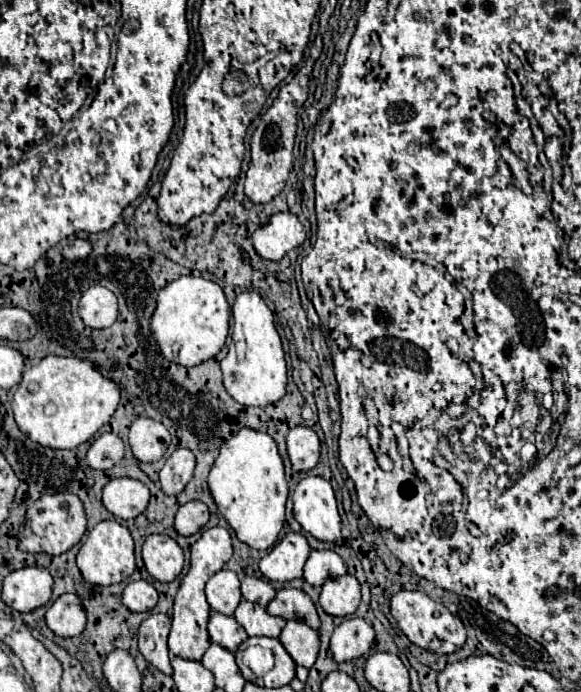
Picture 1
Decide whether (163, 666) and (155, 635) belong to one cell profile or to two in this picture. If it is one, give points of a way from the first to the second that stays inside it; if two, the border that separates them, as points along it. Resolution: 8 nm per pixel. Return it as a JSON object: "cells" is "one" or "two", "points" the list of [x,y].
{"cells":"one","points":[[160,648]]}

